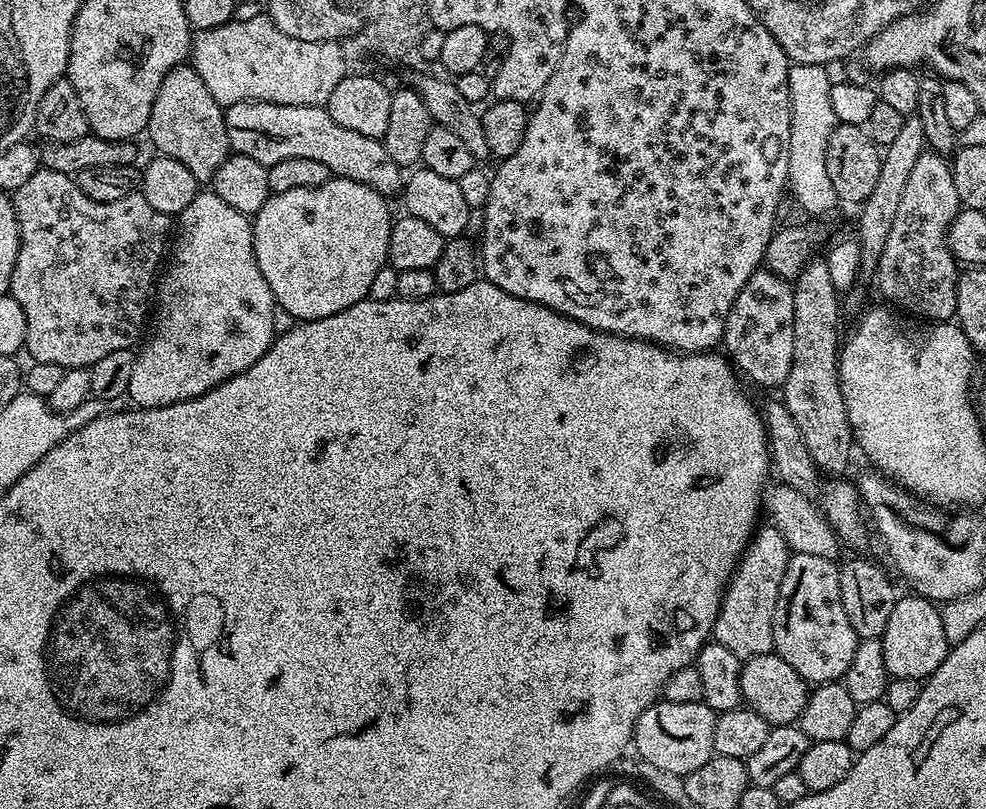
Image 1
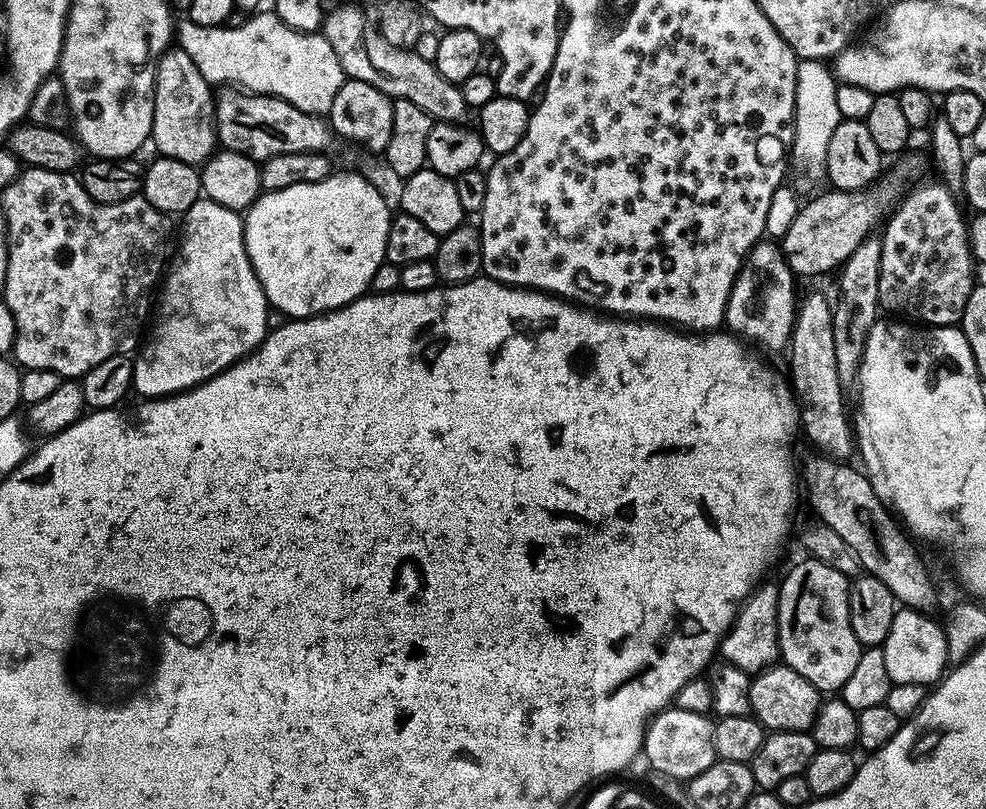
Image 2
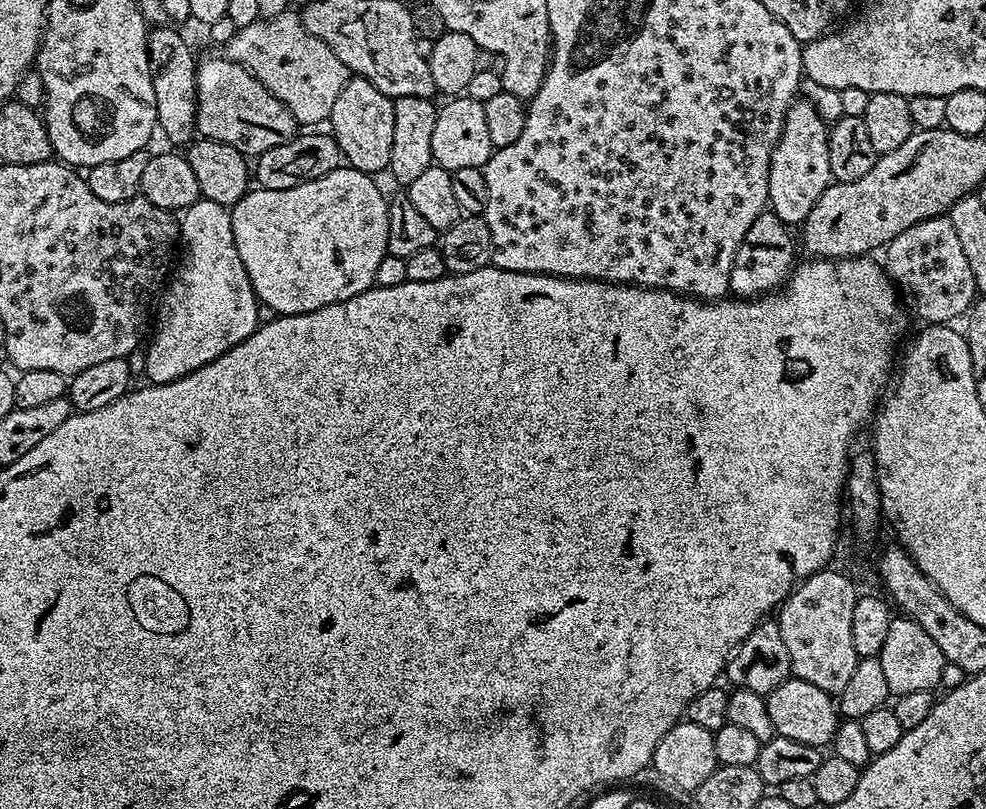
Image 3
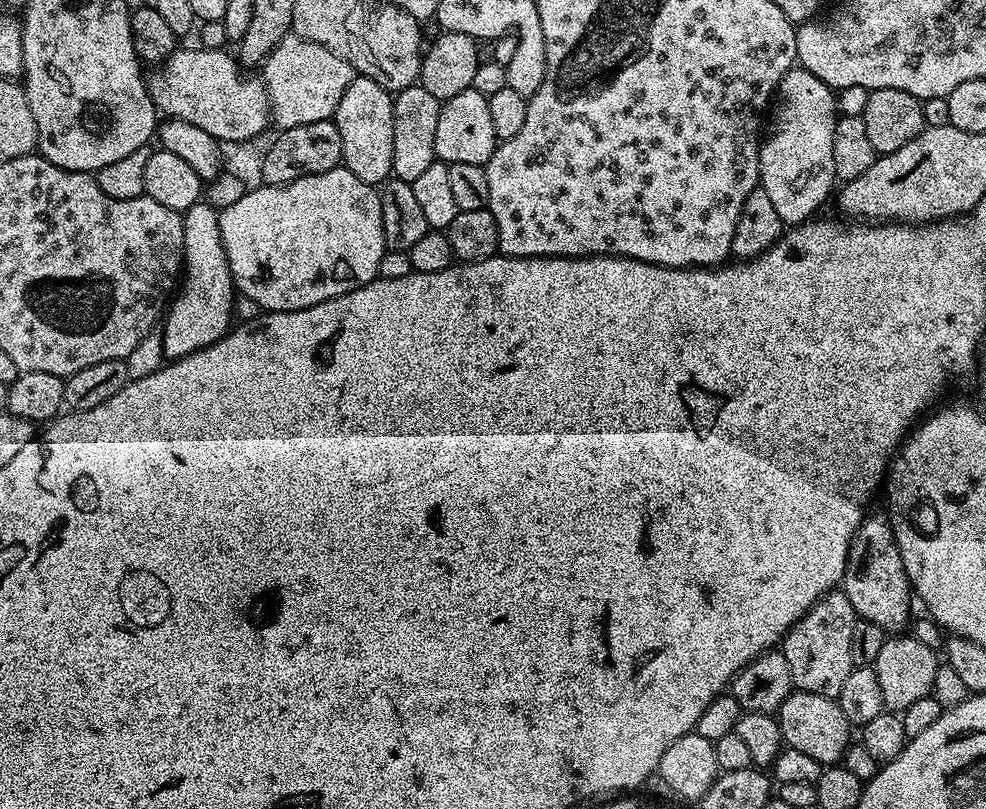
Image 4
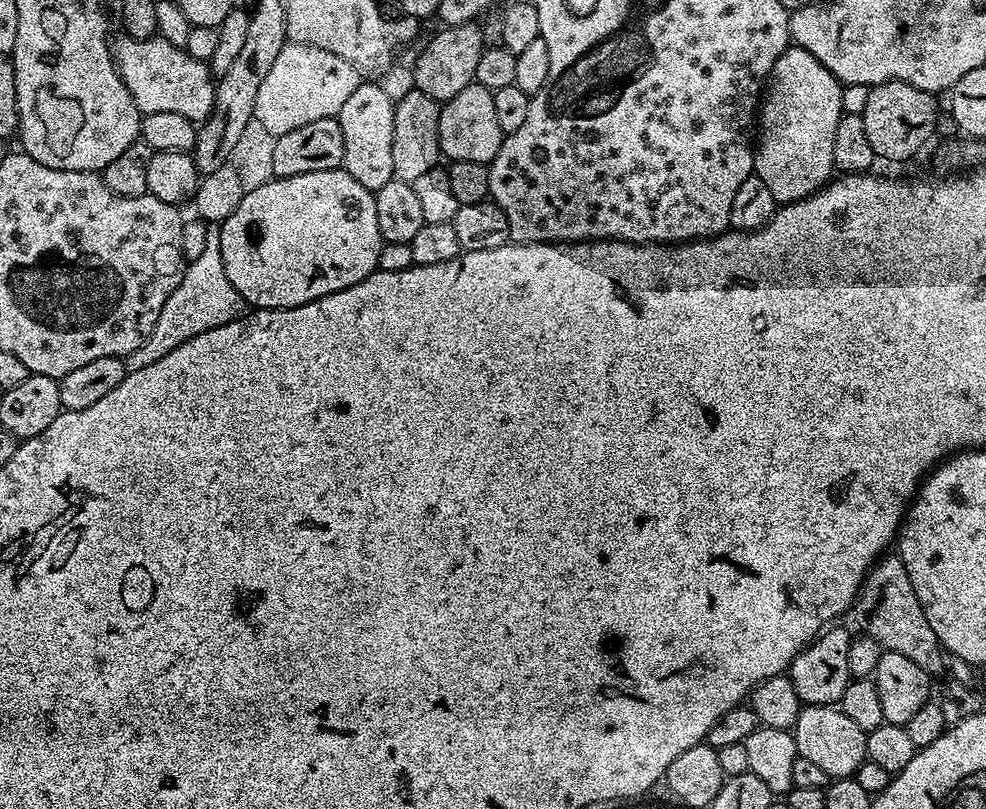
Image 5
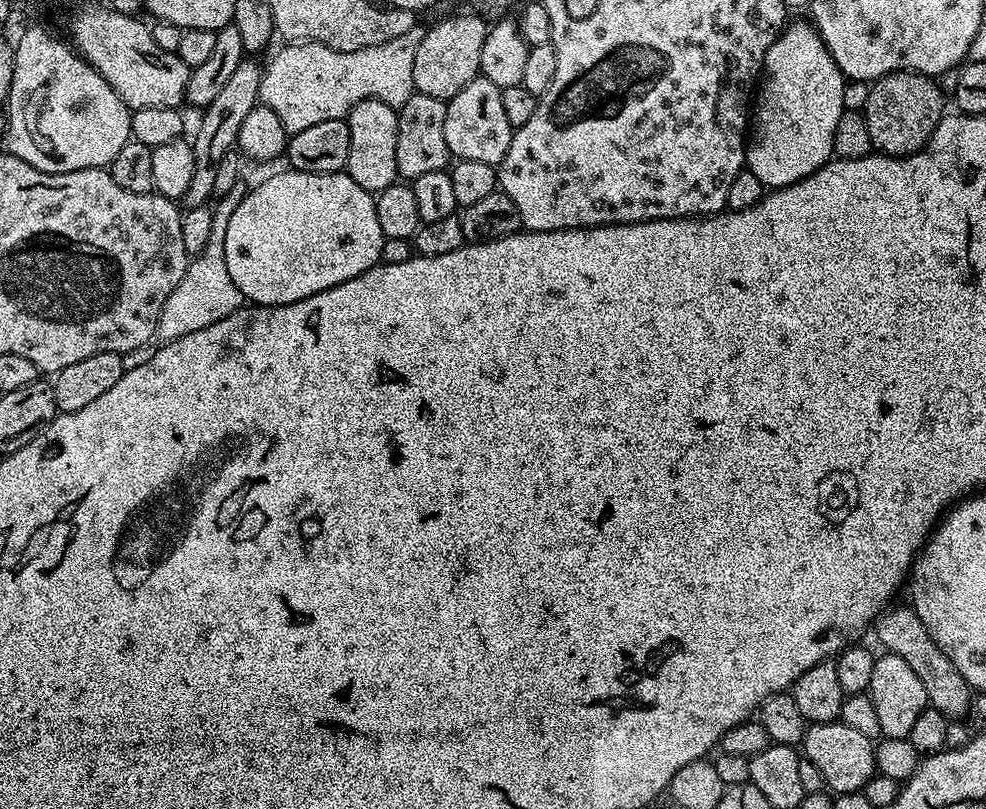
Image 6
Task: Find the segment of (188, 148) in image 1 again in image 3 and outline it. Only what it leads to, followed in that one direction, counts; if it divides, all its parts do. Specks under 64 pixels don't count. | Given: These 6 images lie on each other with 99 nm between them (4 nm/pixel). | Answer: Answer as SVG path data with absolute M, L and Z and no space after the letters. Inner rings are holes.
M153 27L148 33L148 57L150 58L150 74L154 82L154 98L156 99L156 118L159 135L169 140L169 145L187 146L197 135L196 130L196 69L198 56L192 53L190 45L184 41L179 27Z

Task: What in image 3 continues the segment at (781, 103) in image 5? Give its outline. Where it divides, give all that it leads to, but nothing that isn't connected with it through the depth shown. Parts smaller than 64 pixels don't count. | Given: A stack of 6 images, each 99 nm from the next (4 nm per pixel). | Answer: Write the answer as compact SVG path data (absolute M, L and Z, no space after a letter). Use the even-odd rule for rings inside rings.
M797 99L788 107L780 141L774 146L768 175L768 204L782 223L789 226L803 225L814 210L814 202L822 198L828 185L833 183L830 174L830 150L828 149L829 125L818 114L809 100Z

